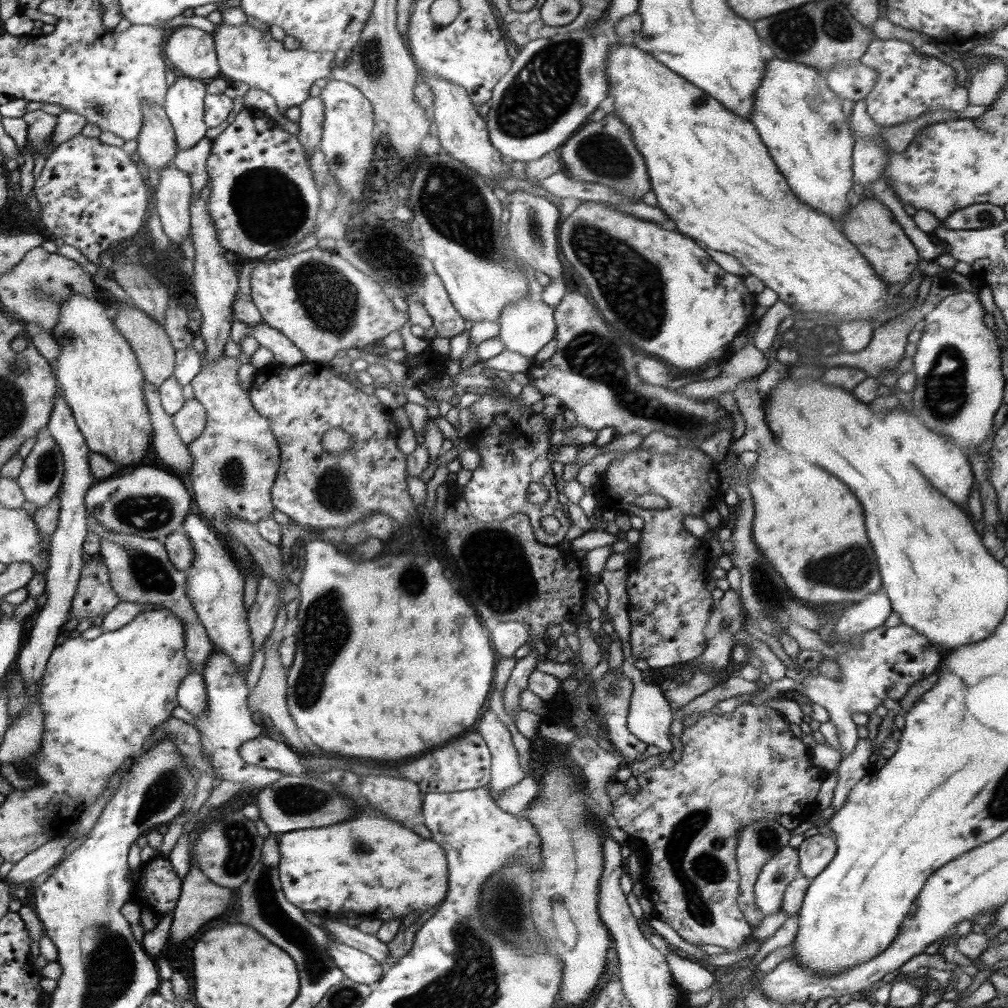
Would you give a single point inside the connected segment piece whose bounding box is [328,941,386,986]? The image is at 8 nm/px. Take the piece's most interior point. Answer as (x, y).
(360, 967)

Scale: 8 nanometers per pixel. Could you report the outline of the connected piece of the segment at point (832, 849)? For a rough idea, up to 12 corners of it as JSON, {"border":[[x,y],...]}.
{"border":[[820,832],[797,850],[799,872],[812,880],[830,864],[837,845]]}

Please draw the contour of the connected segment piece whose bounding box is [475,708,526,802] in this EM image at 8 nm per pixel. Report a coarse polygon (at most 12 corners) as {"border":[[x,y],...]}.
{"border":[[492,709],[476,722],[491,752],[490,800],[526,774]]}

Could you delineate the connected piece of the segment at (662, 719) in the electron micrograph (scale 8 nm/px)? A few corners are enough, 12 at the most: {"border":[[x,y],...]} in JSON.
{"border":[[634,662],[627,725],[647,746],[673,752],[670,703],[658,683],[645,683]]}

